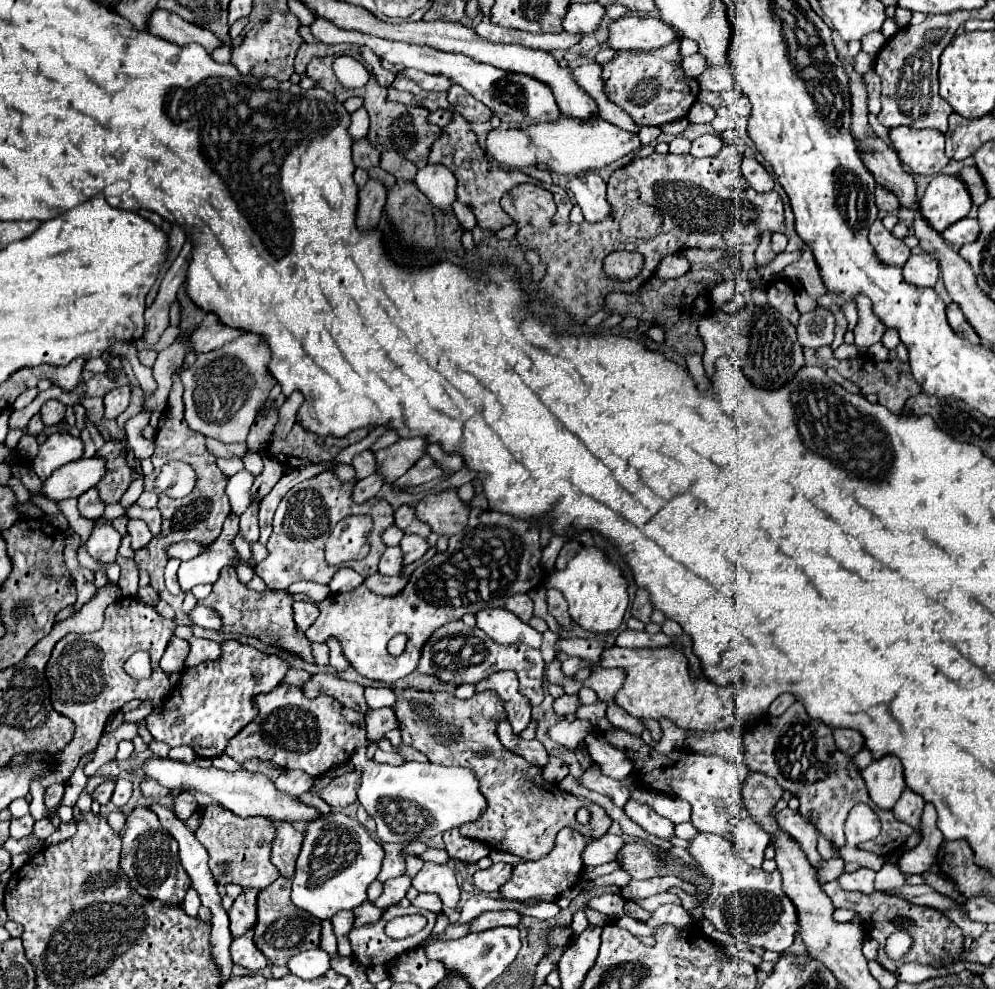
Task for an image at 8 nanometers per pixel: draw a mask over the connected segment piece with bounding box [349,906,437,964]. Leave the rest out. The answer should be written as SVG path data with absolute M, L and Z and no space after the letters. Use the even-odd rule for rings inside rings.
M391 906L383 912L383 920L379 922L373 922L373 924L365 924L361 928L351 928L349 932L349 942L351 942L351 948L353 948L353 954L355 958L363 964L363 962L391 962L391 958L399 956L399 954L405 954L407 950L413 950L417 948L421 942L425 942L435 926L435 920L437 920L437 914L435 912L429 912L429 910L419 910L415 906L409 906L409 908L399 908L399 906ZM403 914L423 914L427 918L427 926L413 934L413 936L407 936L403 940L391 940L383 926L387 920L393 920L397 916L403 916Z

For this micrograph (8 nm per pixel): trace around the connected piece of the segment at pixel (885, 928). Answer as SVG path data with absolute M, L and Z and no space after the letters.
M837 882L823 884L823 890L827 892L827 896L831 898L835 908L849 908L849 910L859 912L859 916L863 916L865 932L871 938L875 938L879 944L877 962L890 973L895 972L895 968L900 962L893 962L885 954L885 938L895 930L907 930L913 936L913 946L911 946L909 954L903 958L903 962L919 962L919 964L927 964L933 968L945 968L959 960L959 952L963 948L963 936L961 936L961 930L957 930L957 926L943 912L939 912L935 908L911 904L909 900L897 898L887 892L873 892L873 894L845 892L845 890L841 890L841 886Z

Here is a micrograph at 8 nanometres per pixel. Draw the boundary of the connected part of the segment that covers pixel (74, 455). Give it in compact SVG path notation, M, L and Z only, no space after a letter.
M55 432L39 446L39 454L33 458L31 468L41 480L47 480L57 468L83 456L83 440L79 436Z

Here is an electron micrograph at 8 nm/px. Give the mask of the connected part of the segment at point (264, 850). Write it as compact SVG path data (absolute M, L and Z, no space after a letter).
M215 804L203 810L203 822L195 836L209 850L209 868L217 884L233 882L243 888L263 890L279 878L279 870L271 862L271 842L275 834L267 818L239 818L231 814L231 810Z

